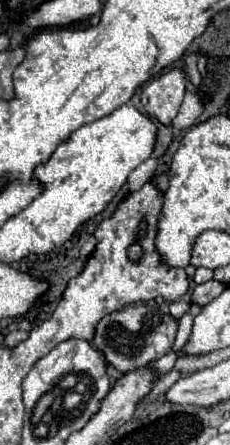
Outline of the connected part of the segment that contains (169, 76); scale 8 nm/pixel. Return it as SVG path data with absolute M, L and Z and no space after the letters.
M170 69L150 81L142 91L142 105L150 117L162 125L172 125L184 101L186 77L180 69Z

